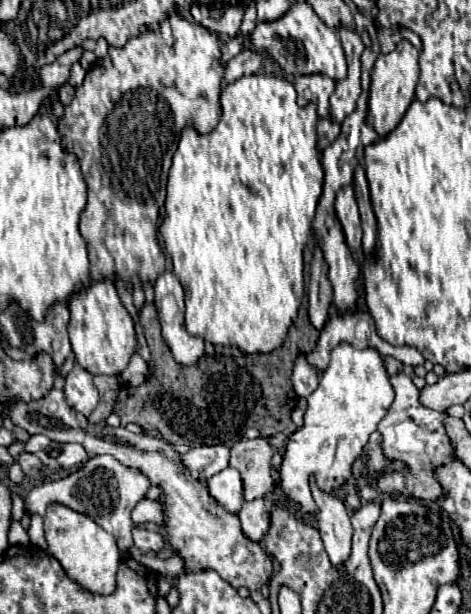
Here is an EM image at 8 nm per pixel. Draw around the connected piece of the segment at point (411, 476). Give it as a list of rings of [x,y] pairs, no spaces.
[[[395,374],[389,378],[389,382],[395,390],[395,400],[385,418],[379,422],[379,432],[383,434],[383,452],[387,458],[405,462],[409,470],[405,474],[381,474],[377,480],[377,488],[389,496],[403,494],[405,498],[415,498],[417,502],[431,508],[443,492],[439,482],[435,482],[433,468],[455,460],[451,442],[447,442],[447,434],[443,430],[443,412],[429,410],[419,402],[419,390],[409,376]]]

